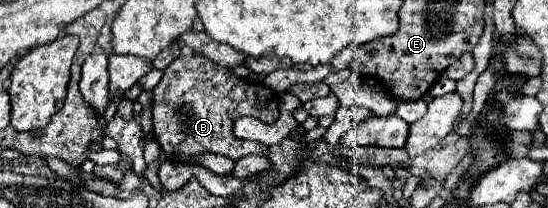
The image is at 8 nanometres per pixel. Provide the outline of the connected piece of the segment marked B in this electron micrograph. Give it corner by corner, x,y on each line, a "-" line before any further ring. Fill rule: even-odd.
201,54
189,58
179,56
165,68
161,82
153,88
153,134
167,160
177,164
193,164
193,158
201,154
221,154
231,160
247,154
265,156
269,152
267,146
237,138
233,126
241,116
253,116
265,124
273,124
279,116
279,102
281,96
271,92
271,88
261,82
243,80

